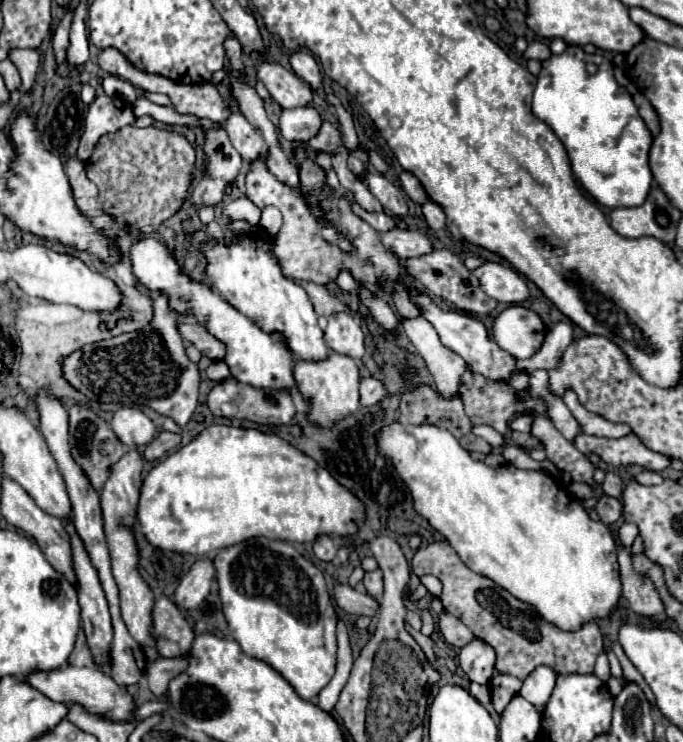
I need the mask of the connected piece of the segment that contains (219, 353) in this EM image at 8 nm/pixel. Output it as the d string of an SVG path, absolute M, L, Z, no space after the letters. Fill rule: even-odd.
M183 323L179 329L181 329L183 339L191 341L205 357L209 357L209 359L223 359L225 357L225 345L219 339L215 339L203 325Z

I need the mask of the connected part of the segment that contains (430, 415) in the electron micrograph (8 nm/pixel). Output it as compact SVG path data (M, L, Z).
M419 385L419 387L403 391L399 399L401 399L401 413L411 425L437 425L441 429L451 431L459 439L459 445L467 451L479 451L479 453L485 453L485 455L493 451L493 447L485 439L473 435L471 421L467 419L465 411L463 411L463 401L461 401L459 395L453 395L451 399L447 399L439 391L431 389L429 385Z

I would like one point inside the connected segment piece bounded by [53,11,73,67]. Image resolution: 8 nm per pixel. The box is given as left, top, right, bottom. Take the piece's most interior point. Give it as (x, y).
(61, 38)

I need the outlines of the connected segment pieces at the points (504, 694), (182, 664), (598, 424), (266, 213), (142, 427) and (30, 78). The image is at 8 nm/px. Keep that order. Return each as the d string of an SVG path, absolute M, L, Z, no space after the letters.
M497 673L497 675L491 677L489 687L491 687L491 699L493 699L493 705L495 705L495 711L501 713L507 707L507 703L519 693L521 681L511 677L511 675Z
M187 655L173 657L173 659L157 659L147 667L147 679L149 679L149 689L157 695L163 697L167 693L169 681L175 679L179 673L185 671L189 663Z
M567 389L563 397L565 397L565 399L563 399L565 405L567 405L569 411L573 413L573 417L577 419L583 433L606 438L619 438L627 435L627 433L631 431L625 423L613 423L596 413L587 411L587 409L579 403L575 391Z
M269 205L269 207L263 209L263 213L261 213L261 227L263 227L267 233L277 235L279 229L281 229L281 223L283 223L283 217L281 217L279 207Z
M121 407L119 411L115 411L111 427L119 441L131 449L147 445L155 437L153 421L145 417L143 411L137 407Z
M11 51L9 59L21 73L21 93L31 93L37 77L37 51Z

